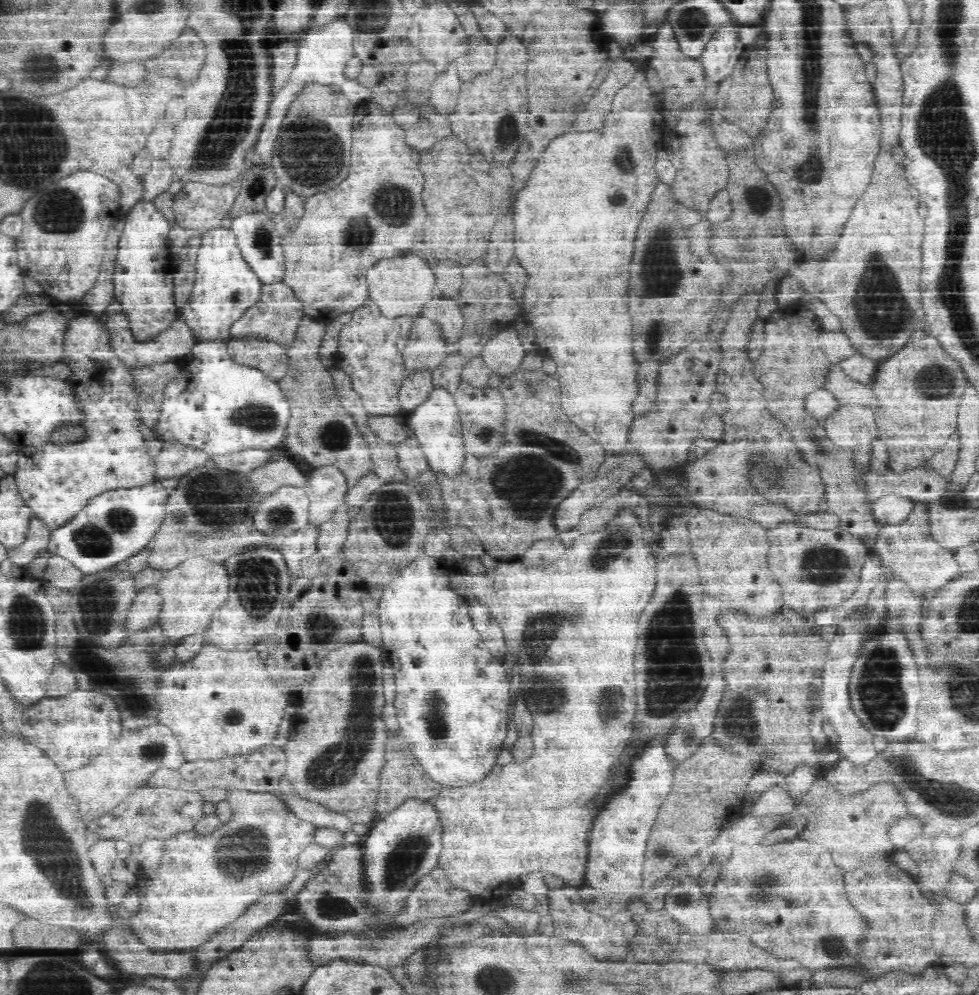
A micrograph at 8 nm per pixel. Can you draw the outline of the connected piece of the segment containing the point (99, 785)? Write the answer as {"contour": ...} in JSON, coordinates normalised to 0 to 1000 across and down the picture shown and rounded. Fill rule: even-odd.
{"contour":[[[161,726],[159,730],[151,730],[145,734],[126,734],[127,736],[121,740],[118,748],[108,752],[108,756],[104,756],[104,760],[98,762],[98,766],[94,770],[65,778],[72,800],[78,804],[84,804],[84,806],[80,806],[80,812],[88,826],[92,826],[92,822],[104,820],[106,816],[110,816],[112,812],[123,808],[129,802],[129,798],[133,798],[137,792],[141,792],[143,784],[147,780],[151,780],[153,776],[157,776],[161,772],[182,774],[182,772],[186,772],[188,766],[193,765],[190,764],[178,735],[168,727]]]}

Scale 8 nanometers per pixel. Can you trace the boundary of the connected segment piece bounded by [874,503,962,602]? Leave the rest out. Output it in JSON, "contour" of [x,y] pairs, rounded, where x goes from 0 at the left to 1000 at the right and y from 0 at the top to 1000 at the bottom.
{"contour":[[[935,506],[928,520],[915,527],[904,527],[897,533],[893,549],[897,550],[901,565],[903,565],[903,579],[915,581],[927,589],[927,593],[940,601],[942,605],[952,605],[958,595],[977,583],[981,575],[981,567],[977,563],[977,553],[966,548],[958,547],[949,537],[945,506]]]}

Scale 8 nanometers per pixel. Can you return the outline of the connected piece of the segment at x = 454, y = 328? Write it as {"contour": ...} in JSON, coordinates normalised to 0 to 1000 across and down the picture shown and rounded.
{"contour":[[[446,297],[431,310],[431,317],[449,325],[454,340],[458,345],[466,345],[474,332],[474,316],[465,298]]]}

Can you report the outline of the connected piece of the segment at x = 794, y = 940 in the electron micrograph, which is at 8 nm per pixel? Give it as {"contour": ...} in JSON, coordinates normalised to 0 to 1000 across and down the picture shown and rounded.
{"contour":[[[811,844],[803,850],[799,848],[791,852],[752,852],[748,864],[740,868],[735,884],[729,890],[727,911],[724,910],[724,915],[727,915],[734,937],[765,941],[768,947],[795,963],[813,963],[829,980],[838,975],[865,975],[877,981],[889,980],[888,965],[885,964],[884,958],[884,950],[889,944],[889,929],[870,911],[864,896],[862,880],[852,870],[848,858],[840,850]]]}

